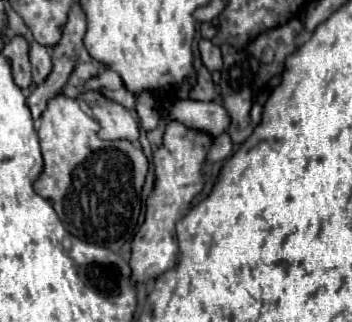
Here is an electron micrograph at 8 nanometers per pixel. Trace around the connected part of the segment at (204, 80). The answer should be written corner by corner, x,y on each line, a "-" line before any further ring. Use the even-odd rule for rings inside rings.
201,68
199,70
197,84
191,90
191,98
193,100
203,100
203,102
209,102
209,100
215,100
217,98
217,88
215,88
213,78
211,78
211,72
207,68

